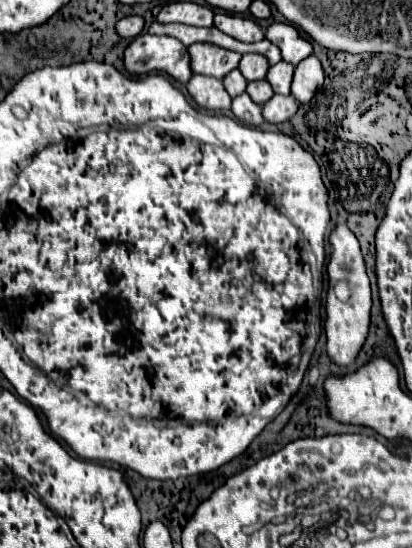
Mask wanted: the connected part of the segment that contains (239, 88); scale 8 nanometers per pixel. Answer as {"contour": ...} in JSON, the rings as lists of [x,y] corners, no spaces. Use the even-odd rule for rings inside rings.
{"contour":[[[233,70],[233,72],[229,72],[229,74],[223,78],[223,86],[225,86],[227,94],[229,94],[231,98],[235,98],[235,96],[239,96],[239,94],[245,92],[247,82],[245,82],[245,78],[241,76],[241,72]]]}

